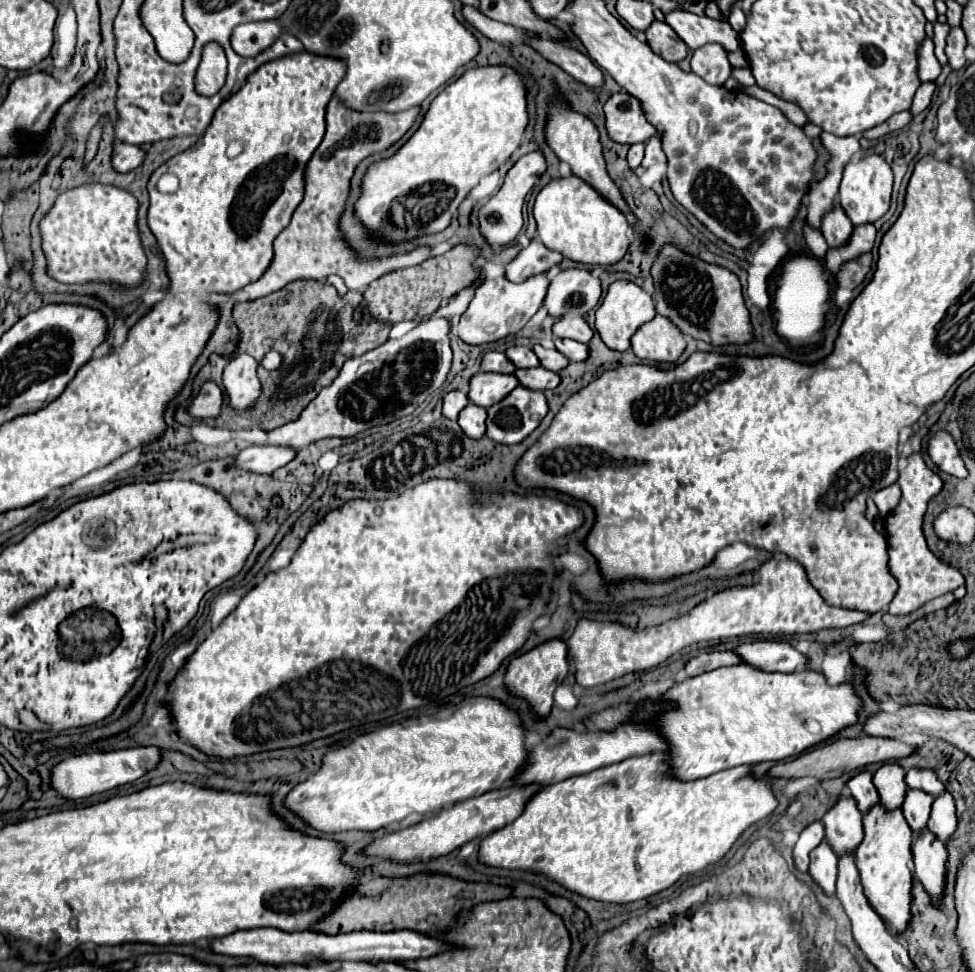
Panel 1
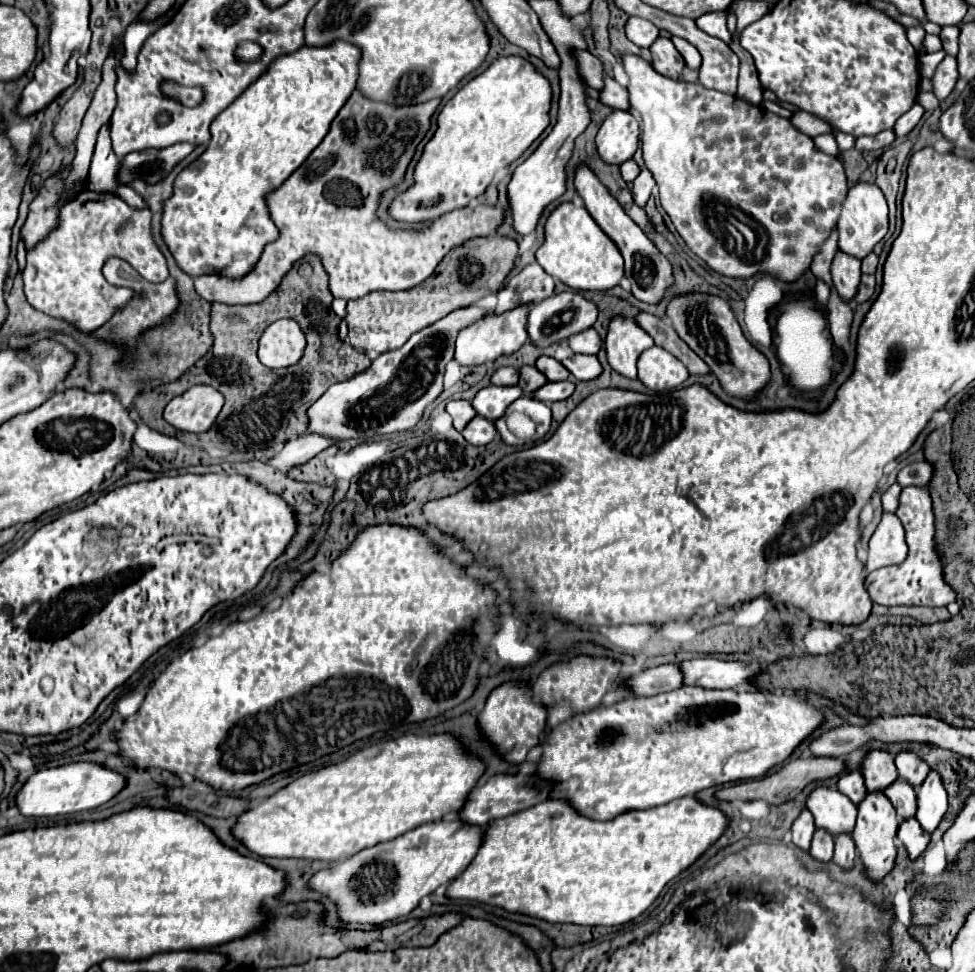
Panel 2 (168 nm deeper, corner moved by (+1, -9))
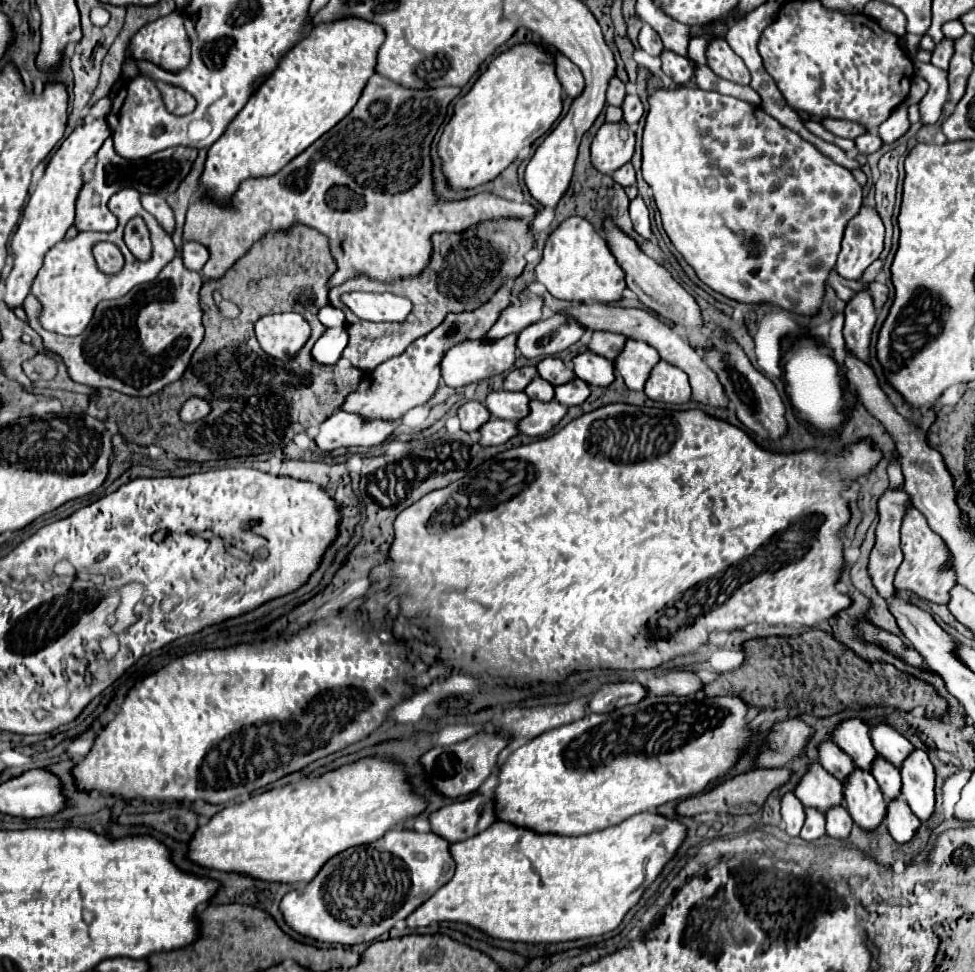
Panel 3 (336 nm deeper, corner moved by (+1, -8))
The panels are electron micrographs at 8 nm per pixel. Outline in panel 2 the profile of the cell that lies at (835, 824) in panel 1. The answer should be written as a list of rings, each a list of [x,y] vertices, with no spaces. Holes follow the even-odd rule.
[[[817,786],[807,796],[807,808],[815,818],[815,826],[825,828],[833,836],[839,832],[853,832],[855,828],[857,806],[837,788]]]

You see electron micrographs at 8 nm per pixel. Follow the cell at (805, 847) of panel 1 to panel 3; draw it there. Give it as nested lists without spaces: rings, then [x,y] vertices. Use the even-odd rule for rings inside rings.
[[[787,793],[781,799],[781,815],[783,815],[783,821],[785,821],[785,831],[791,837],[799,837],[803,823],[805,823],[805,809],[793,793]]]

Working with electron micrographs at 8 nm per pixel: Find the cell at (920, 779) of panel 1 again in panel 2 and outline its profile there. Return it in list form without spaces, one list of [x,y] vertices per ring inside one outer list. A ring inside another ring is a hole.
[[[901,750],[895,754],[895,768],[899,772],[899,778],[907,780],[913,786],[919,786],[925,776],[929,774],[929,766],[911,750]]]

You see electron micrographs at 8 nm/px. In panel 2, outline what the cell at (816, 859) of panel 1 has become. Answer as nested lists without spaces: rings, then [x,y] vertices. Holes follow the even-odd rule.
[[[815,828],[809,854],[821,862],[829,862],[833,858],[833,836],[829,832],[823,832],[823,828]]]

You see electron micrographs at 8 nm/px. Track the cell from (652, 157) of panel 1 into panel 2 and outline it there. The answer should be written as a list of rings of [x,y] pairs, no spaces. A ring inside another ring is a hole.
[[[643,168],[643,170],[641,170],[641,174],[635,178],[635,182],[633,182],[633,190],[631,190],[635,204],[637,204],[637,206],[641,206],[641,208],[645,208],[653,188],[655,188],[655,180],[653,180],[653,176],[649,174],[649,170],[647,170],[647,168]]]

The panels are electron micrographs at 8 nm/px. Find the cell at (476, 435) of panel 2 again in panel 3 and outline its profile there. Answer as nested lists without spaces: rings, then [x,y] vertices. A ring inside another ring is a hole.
[[[491,417],[487,423],[483,423],[479,427],[479,433],[481,433],[479,443],[483,447],[489,447],[489,445],[503,445],[503,443],[507,443],[519,431],[517,431],[517,423],[509,423],[509,421]]]

